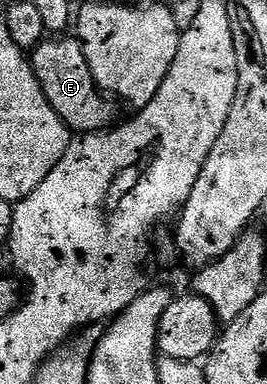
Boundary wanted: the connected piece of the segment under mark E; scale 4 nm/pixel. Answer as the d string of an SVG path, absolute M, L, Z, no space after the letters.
M55 36L50 39L52 42L40 42L30 51L29 61L41 84L41 92L45 92L45 100L49 100L53 112L57 112L59 119L67 125L68 131L76 135L97 134L116 125L116 103L104 94L93 80L93 72L85 60L85 48L78 37L67 37Z

